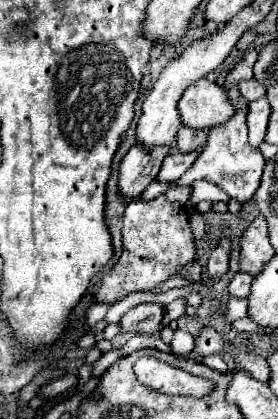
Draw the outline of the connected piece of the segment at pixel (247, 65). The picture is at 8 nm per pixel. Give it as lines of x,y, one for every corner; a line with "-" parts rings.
252,50
252,52
248,52
234,68
232,68
232,72
226,76
226,88
232,88
234,84
238,84
238,82
242,82
242,80
250,80
252,78
252,66
254,66
254,62
256,62
256,56
258,56
258,52
256,50

